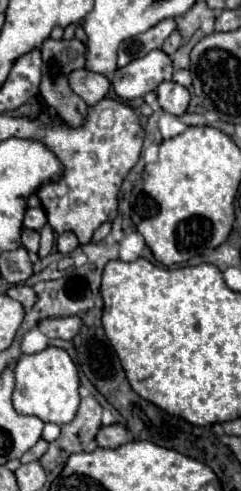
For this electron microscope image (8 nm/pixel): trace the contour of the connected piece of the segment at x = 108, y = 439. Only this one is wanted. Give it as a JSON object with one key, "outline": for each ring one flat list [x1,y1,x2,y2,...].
{"outline":[[111,424,111,426,101,426,97,432,97,444,101,448,117,448,125,442,129,442,129,432,123,424]]}

